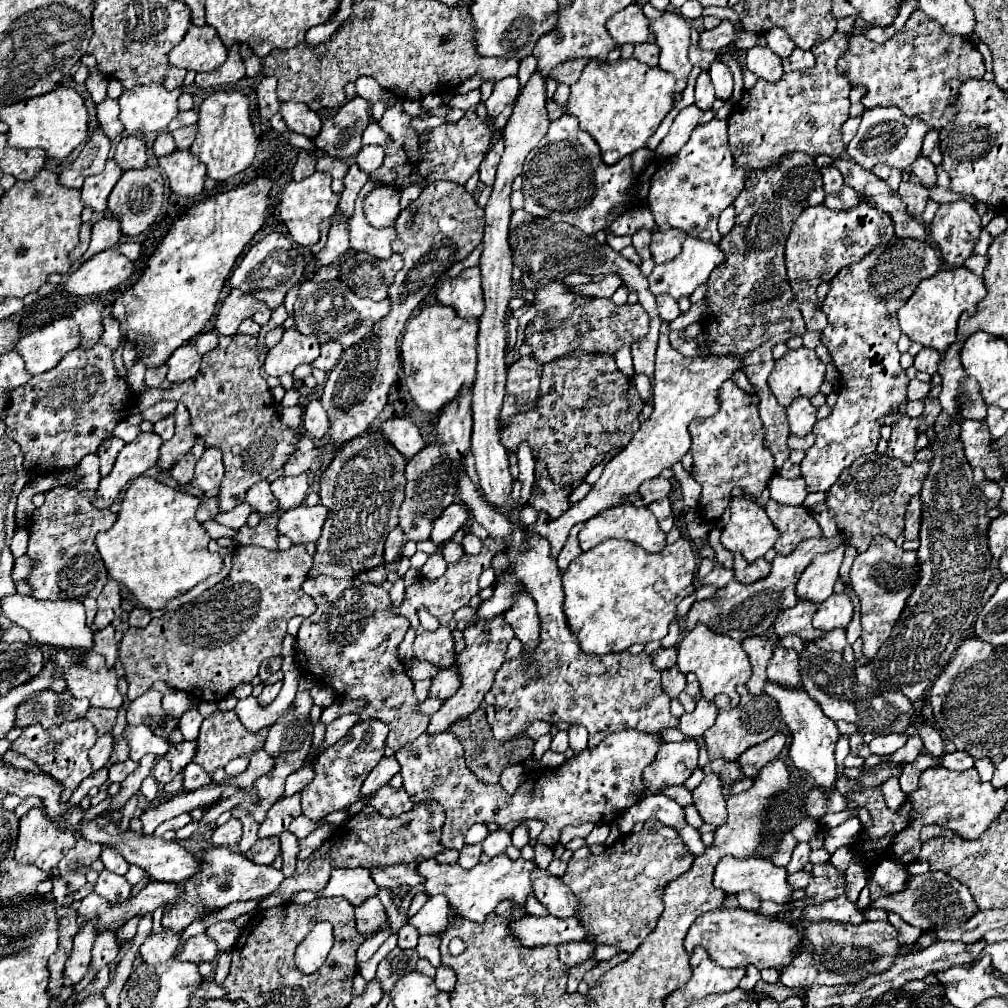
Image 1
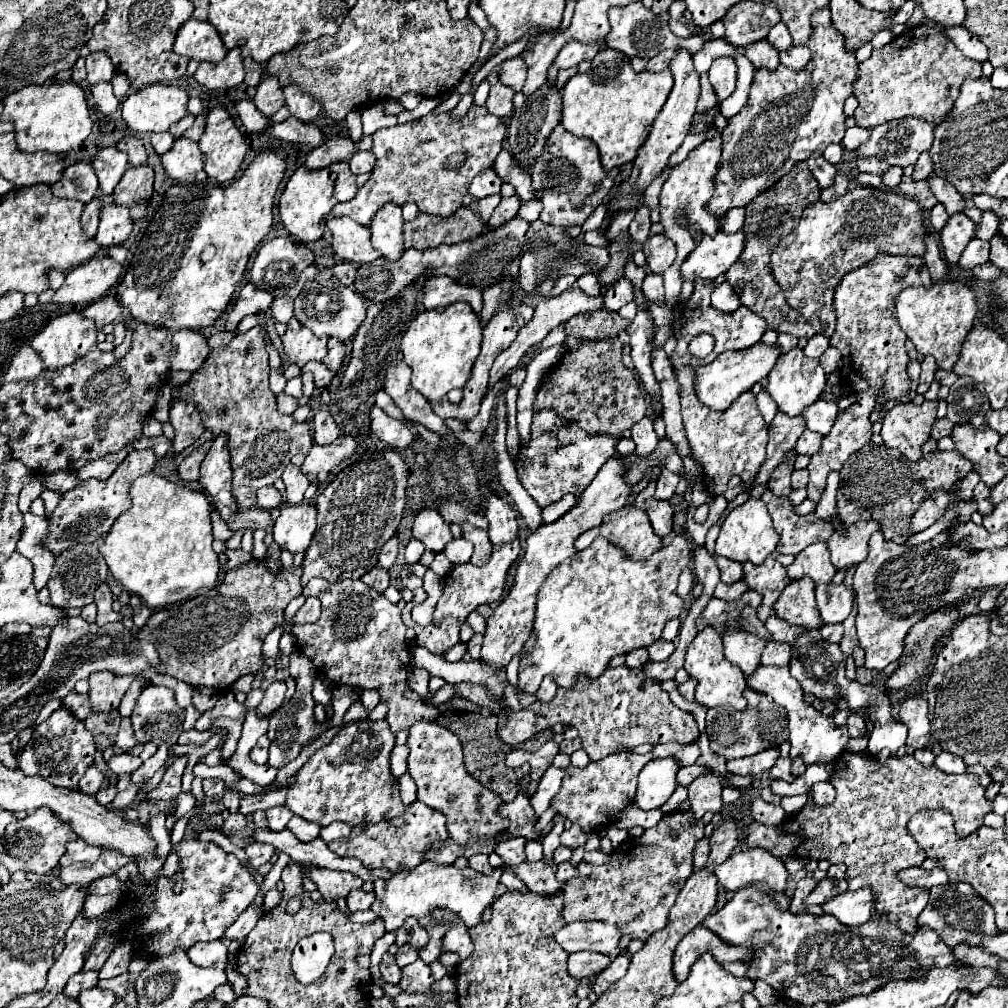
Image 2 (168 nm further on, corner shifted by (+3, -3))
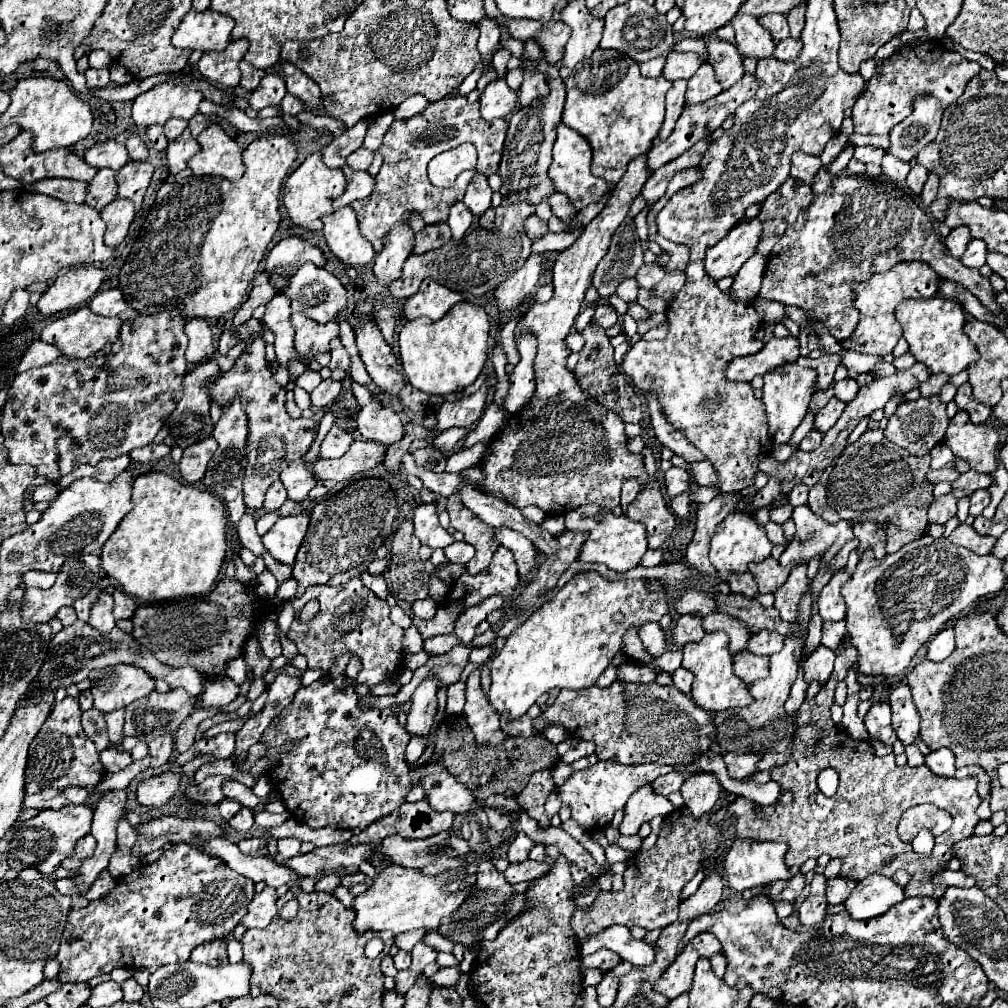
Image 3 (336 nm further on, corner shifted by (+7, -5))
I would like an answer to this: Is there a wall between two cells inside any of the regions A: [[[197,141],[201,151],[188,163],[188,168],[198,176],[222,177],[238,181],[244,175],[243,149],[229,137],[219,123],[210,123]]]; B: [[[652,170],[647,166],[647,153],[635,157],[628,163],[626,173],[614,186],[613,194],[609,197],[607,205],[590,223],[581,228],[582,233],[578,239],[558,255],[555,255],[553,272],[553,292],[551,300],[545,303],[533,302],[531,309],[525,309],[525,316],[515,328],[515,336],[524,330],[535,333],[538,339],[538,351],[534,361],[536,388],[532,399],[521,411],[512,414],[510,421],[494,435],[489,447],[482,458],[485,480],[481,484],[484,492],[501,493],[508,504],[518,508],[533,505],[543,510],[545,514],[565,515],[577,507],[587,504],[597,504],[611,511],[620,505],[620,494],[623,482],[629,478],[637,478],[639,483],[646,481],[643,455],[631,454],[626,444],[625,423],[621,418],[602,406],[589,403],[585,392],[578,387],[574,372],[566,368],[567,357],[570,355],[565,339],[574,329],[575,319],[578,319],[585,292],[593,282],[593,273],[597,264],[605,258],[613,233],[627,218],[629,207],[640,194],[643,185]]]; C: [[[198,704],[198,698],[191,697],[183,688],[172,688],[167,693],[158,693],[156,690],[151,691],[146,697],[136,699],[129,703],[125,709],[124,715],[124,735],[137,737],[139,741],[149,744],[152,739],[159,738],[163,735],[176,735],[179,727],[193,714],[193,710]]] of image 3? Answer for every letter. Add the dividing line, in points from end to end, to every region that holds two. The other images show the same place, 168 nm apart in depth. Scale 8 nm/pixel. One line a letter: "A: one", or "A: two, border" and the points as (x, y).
A: one
B: one
C: one

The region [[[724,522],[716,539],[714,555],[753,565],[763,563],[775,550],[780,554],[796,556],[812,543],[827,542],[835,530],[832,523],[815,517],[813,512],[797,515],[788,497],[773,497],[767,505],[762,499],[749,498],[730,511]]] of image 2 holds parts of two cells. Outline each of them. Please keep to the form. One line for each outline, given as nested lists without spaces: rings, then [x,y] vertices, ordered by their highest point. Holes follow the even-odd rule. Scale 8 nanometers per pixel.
[[[773,497],[767,508],[780,536],[777,553],[796,556],[812,543],[827,542],[834,533],[835,526],[815,517],[813,512],[797,515],[788,497]]]
[[[749,498],[748,501],[730,511],[724,522],[715,543],[714,555],[716,556],[742,564],[750,562],[758,565],[763,563],[779,544],[780,536],[773,528],[767,505],[763,503],[762,499]]]

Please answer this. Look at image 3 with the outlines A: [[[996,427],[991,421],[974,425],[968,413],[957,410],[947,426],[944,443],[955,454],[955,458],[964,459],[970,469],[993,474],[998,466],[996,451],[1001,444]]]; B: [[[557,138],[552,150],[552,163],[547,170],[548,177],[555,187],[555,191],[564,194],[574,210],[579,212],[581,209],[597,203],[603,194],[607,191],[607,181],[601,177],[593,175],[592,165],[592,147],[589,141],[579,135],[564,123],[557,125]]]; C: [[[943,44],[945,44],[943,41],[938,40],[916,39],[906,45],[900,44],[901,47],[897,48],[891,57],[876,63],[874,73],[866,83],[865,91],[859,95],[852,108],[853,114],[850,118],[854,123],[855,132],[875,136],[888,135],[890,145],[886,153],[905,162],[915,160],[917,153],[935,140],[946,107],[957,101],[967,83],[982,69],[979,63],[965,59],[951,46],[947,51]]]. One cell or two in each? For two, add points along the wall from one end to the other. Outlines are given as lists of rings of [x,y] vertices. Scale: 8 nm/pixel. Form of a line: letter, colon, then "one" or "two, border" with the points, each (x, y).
A: one
B: one
C: two, border (944, 109), (929, 95), (920, 95), (913, 102), (911, 112), (894, 125), (888, 134)

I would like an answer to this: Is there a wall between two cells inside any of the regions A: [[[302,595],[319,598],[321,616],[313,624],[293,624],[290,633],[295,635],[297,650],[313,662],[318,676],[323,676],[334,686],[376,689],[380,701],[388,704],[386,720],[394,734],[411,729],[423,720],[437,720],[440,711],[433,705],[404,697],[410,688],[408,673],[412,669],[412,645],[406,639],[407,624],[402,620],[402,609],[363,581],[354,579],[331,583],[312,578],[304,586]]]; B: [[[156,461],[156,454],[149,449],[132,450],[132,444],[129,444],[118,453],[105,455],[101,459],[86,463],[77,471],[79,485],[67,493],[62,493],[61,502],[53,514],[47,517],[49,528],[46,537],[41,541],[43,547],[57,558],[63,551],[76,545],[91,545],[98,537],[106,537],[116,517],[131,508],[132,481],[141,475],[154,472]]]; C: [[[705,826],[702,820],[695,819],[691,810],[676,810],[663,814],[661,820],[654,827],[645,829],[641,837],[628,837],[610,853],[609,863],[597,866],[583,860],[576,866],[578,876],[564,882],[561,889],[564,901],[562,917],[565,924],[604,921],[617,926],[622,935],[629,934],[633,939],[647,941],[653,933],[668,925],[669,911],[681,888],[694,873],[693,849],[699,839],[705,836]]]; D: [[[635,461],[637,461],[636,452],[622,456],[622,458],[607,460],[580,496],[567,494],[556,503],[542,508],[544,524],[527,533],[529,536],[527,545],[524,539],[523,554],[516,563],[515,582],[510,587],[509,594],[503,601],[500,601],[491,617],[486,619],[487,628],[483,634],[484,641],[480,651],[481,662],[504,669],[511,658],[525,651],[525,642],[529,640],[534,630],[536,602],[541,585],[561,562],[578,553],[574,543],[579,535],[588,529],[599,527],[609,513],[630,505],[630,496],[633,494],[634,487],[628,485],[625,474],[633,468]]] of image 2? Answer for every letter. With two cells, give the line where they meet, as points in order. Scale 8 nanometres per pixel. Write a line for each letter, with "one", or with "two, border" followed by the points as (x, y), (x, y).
A: one
B: two, border (131, 449), (115, 470), (105, 479), (91, 477), (80, 480)
C: one
D: two, border (577, 497), (575, 504), (567, 512), (559, 518), (544, 524)

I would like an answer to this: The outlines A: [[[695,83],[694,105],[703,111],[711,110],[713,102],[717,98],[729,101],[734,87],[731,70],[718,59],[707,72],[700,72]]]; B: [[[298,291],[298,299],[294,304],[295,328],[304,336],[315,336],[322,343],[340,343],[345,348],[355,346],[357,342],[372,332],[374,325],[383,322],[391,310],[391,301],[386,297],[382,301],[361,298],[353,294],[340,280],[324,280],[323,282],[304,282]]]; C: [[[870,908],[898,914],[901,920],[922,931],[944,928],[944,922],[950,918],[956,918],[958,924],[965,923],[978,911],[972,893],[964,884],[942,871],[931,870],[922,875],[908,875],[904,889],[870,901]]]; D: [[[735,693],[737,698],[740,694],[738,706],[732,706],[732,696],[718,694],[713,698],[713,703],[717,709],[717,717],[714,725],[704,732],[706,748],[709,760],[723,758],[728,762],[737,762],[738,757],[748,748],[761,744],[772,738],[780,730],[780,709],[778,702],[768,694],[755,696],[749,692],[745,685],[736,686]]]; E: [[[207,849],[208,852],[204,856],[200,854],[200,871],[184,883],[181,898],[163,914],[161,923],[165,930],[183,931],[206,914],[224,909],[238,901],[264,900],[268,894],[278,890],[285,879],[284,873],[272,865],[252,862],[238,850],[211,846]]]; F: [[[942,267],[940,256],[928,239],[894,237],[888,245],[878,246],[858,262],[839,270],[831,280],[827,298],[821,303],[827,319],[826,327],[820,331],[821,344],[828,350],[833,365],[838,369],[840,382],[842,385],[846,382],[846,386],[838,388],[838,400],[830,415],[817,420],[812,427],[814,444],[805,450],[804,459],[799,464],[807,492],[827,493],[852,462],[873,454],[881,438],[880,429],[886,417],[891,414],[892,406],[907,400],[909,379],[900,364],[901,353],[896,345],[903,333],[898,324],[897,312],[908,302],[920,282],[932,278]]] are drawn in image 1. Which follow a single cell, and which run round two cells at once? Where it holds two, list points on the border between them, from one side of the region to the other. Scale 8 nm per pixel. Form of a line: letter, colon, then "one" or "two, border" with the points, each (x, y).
A: two, border (707, 71), (714, 87), (716, 98)
B: one
C: one
D: one
E: one
F: one

